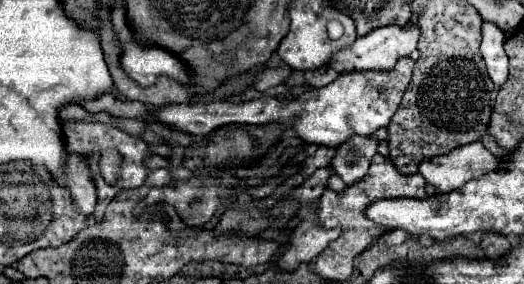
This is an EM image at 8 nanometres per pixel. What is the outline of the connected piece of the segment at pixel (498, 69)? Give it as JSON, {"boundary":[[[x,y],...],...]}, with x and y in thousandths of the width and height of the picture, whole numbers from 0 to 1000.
{"boundary":[[[927,77],[920,92],[920,197],[931,239],[931,268],[947,303],[958,303],[969,275],[969,204],[962,183],[962,113],[943,85]]]}

